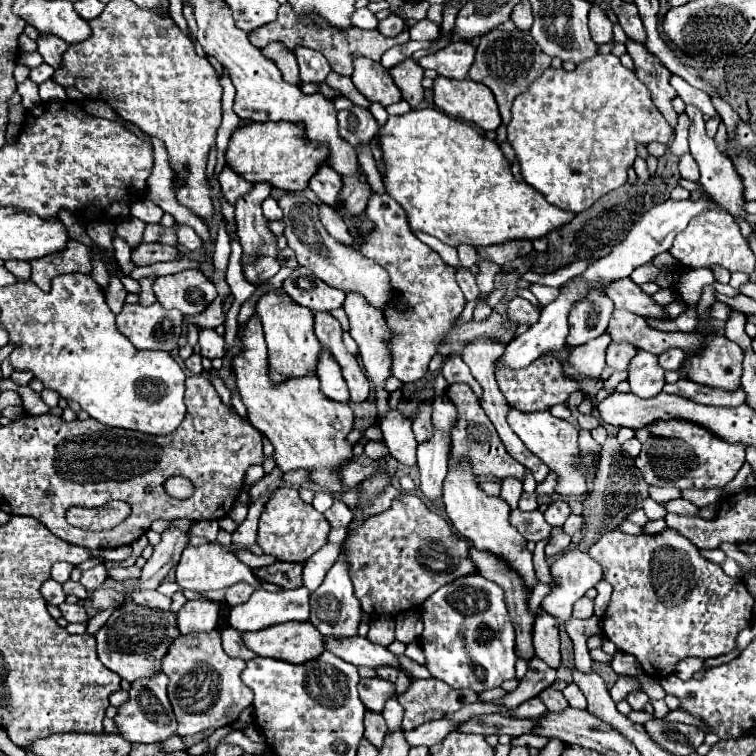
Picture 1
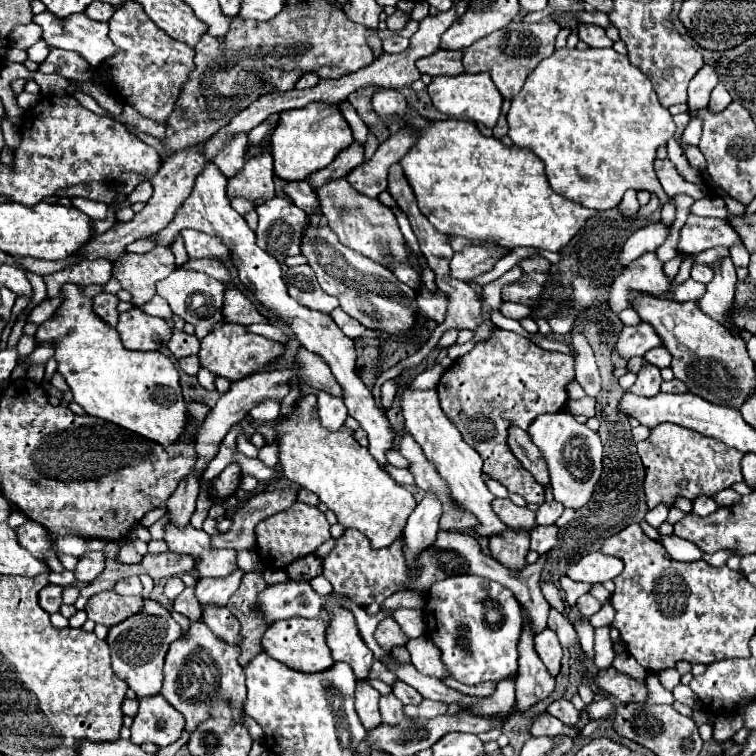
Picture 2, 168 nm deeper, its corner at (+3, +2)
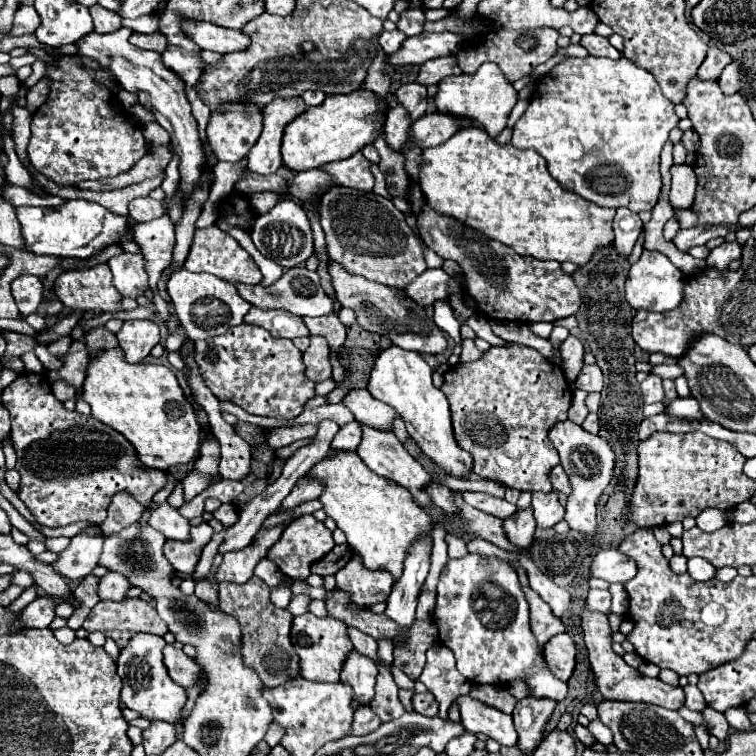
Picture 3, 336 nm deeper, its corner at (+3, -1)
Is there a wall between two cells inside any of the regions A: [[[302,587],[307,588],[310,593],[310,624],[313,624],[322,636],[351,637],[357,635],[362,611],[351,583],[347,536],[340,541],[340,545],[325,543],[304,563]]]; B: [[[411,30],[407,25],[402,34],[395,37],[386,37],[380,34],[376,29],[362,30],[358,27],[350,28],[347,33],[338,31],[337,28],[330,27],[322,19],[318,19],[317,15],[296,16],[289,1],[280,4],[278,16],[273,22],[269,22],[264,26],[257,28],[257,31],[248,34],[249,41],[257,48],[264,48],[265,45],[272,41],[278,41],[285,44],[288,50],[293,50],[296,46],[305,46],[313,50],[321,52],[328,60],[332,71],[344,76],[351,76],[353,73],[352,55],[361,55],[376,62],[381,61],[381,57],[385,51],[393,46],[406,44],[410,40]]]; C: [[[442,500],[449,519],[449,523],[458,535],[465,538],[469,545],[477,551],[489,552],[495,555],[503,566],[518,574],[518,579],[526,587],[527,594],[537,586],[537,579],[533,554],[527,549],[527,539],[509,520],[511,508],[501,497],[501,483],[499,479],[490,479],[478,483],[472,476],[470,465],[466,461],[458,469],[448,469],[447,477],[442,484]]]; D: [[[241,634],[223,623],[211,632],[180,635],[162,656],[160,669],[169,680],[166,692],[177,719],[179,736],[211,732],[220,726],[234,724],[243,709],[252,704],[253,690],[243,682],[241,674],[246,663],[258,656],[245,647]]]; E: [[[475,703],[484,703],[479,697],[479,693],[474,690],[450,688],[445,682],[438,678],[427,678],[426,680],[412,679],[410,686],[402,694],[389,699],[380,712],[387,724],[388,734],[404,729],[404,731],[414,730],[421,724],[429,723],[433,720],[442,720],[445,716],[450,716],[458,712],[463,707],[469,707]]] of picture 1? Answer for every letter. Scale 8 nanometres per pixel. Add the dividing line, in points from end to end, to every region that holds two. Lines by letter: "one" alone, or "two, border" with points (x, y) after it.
A: two, border (339, 545), (336, 557), (328, 567), (321, 582), (309, 592)
B: one
C: two, border (479, 483), (479, 487), (486, 494), (500, 497)
D: two, border (219, 629), (222, 648), (232, 657), (243, 659), (246, 662)
E: two, border (396, 697), (403, 710), (402, 728)

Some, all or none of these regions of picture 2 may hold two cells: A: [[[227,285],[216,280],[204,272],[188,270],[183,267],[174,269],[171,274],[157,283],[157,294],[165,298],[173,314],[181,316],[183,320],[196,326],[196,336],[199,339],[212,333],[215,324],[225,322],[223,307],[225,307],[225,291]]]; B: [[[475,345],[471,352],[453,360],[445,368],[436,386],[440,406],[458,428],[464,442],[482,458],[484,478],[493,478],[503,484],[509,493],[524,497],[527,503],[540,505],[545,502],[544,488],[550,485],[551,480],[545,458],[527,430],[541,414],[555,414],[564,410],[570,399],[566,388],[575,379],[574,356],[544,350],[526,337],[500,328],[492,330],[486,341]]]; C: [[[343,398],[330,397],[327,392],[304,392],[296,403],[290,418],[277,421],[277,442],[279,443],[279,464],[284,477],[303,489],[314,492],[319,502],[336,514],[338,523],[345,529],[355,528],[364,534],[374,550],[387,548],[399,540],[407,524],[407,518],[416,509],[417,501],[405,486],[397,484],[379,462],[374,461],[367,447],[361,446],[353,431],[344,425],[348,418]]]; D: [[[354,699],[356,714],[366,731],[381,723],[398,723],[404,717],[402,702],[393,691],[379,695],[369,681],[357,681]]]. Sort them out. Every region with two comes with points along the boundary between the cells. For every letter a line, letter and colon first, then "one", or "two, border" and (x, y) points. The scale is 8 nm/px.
A: one
B: two, border (526, 432), (523, 429), (512, 426), (508, 430), (508, 445), (519, 462), (544, 486)
C: two, border (316, 393), (318, 422), (329, 432), (335, 432), (344, 426)
D: two, border (379, 695), (378, 709), (383, 722)

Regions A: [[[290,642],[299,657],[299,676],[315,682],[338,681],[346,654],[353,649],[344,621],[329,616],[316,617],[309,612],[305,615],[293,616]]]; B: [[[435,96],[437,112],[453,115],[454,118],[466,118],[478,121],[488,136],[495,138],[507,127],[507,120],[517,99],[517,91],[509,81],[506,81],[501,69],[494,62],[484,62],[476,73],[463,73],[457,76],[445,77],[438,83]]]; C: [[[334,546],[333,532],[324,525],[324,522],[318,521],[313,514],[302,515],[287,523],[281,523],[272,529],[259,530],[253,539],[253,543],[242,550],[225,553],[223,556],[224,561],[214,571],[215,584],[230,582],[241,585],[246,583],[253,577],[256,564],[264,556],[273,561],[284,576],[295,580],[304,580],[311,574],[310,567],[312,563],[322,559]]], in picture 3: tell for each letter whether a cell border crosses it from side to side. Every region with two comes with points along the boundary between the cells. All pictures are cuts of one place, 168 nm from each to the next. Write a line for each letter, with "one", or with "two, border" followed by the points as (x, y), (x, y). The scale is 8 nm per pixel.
A: one
B: one
C: two, border (286, 523), (278, 539), (267, 549), (267, 555)

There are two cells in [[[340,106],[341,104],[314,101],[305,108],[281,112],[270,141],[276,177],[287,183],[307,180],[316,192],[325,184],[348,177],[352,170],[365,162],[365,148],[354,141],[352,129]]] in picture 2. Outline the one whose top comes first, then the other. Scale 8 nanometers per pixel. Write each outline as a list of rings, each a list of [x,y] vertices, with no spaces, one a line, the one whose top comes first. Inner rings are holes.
[[[320,101],[308,103],[305,108],[281,112],[277,125],[271,135],[271,153],[276,177],[286,182],[307,180],[317,170],[331,164],[340,152],[352,145],[354,137],[343,112],[341,104]]]
[[[356,141],[352,142],[352,145],[347,146],[346,150],[340,152],[331,164],[322,168],[322,170],[312,172],[308,176],[307,181],[309,181],[311,189],[316,192],[316,190],[322,189],[325,184],[338,180],[338,178],[348,177],[352,170],[357,169],[365,162],[364,151],[363,145]]]

